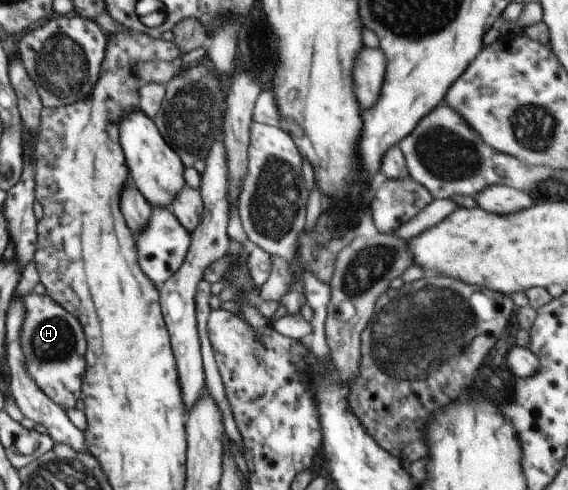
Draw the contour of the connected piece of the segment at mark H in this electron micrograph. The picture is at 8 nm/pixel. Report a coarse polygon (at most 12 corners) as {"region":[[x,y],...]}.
{"region":[[47,294],[22,297],[28,374],[65,410],[81,398],[85,335]]}

